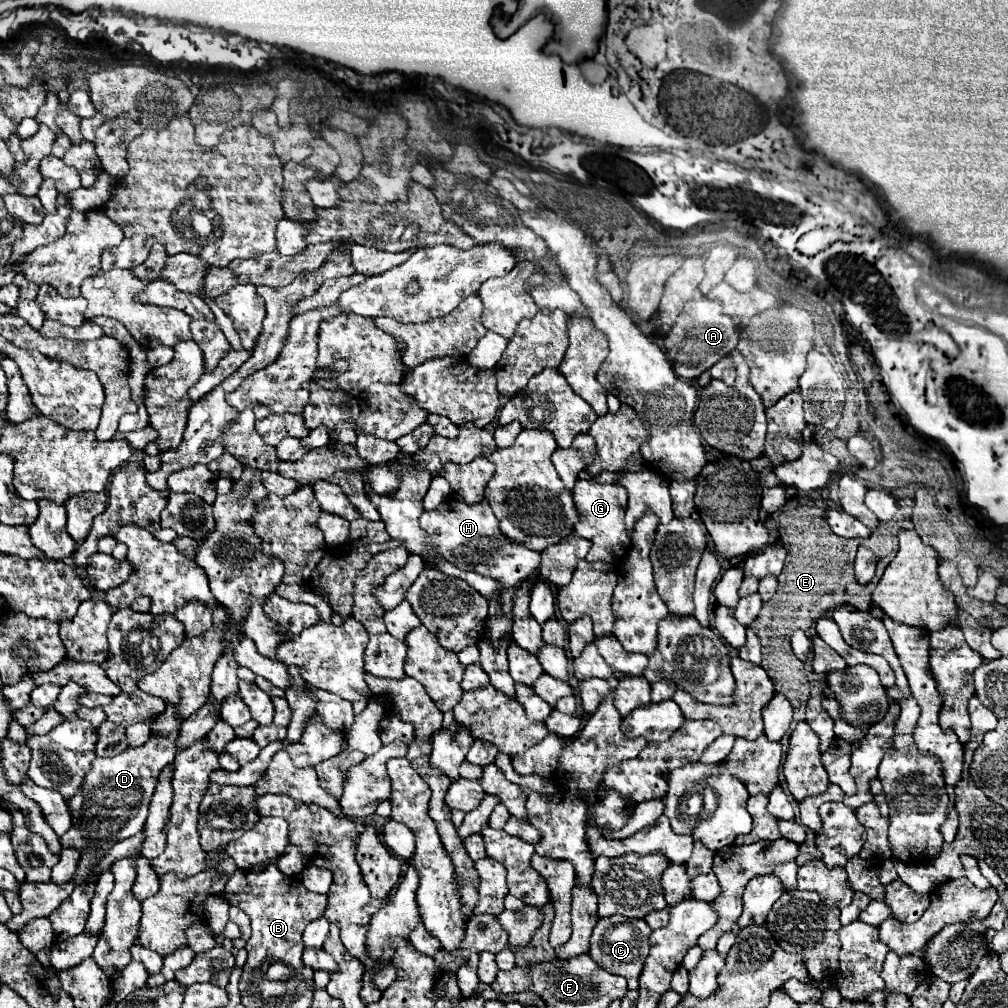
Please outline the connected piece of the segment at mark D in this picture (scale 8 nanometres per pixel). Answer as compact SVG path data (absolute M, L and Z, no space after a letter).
M166 708L152 722L152 736L146 744L138 748L126 748L114 758L94 758L90 770L86 772L78 794L68 798L68 808L72 812L72 828L60 836L62 848L76 848L80 852L80 862L74 874L74 890L72 894L48 916L54 926L56 942L64 942L80 932L84 932L90 912L90 902L94 896L98 864L110 852L112 844L126 840L144 830L144 822L148 816L148 806L164 764L172 762L172 752L176 750L176 736L180 732L180 724L176 724L176 716L172 708Z

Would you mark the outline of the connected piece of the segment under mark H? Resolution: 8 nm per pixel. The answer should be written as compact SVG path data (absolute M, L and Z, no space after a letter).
M448 500L438 508L424 512L424 516L420 516L420 526L428 532L436 554L444 556L444 560L462 570L490 576L504 584L504 588L520 586L540 568L540 552L532 552L524 544L508 540L508 536L500 532L498 520L486 500L480 500L472 506L460 500Z

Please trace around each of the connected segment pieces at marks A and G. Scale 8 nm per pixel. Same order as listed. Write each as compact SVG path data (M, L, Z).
M706 298L688 300L678 314L676 324L670 328L668 336L664 338L668 360L672 362L674 372L684 380L698 378L704 370L712 364L722 360L734 346L738 344L738 328L732 324L728 316L720 312L720 304Z
M578 480L574 486L574 504L578 510L578 522L574 524L574 532L586 540L592 542L590 552L586 554L588 562L612 562L614 558L622 558L628 554L630 548L630 538L626 534L624 526L624 512L626 512L626 488L618 482L610 484L598 484L590 480Z

